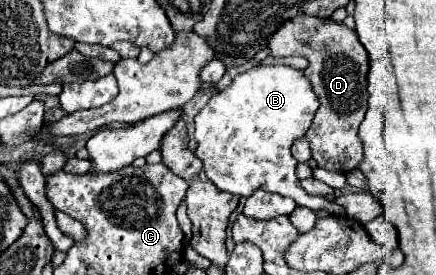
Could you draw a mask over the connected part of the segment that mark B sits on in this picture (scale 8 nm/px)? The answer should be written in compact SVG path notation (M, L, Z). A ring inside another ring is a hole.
M254 66L238 74L228 88L214 94L196 114L196 156L204 162L208 178L224 192L246 198L256 188L262 188L266 192L290 196L300 206L326 210L330 216L344 218L346 210L338 202L308 196L300 188L296 176L298 162L290 154L292 142L306 134L318 106L320 102L302 70L290 66Z

